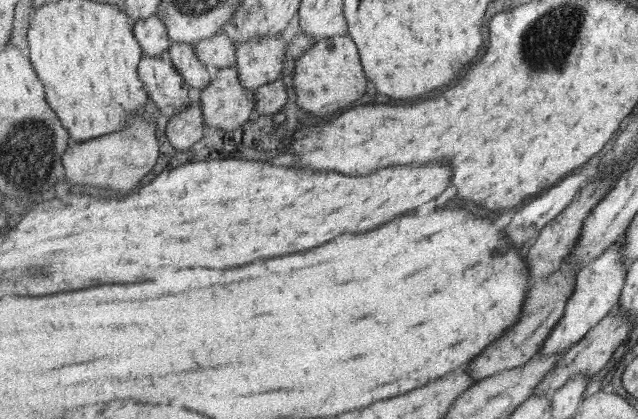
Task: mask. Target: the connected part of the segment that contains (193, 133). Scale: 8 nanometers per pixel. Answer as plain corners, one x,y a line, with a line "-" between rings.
191,102
187,110
171,116
167,127
168,141
181,152
190,150
205,136
206,119
200,102

